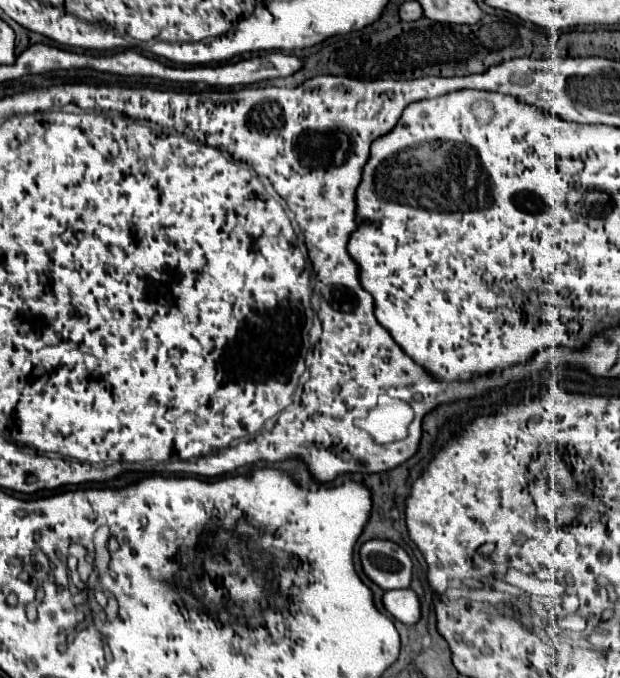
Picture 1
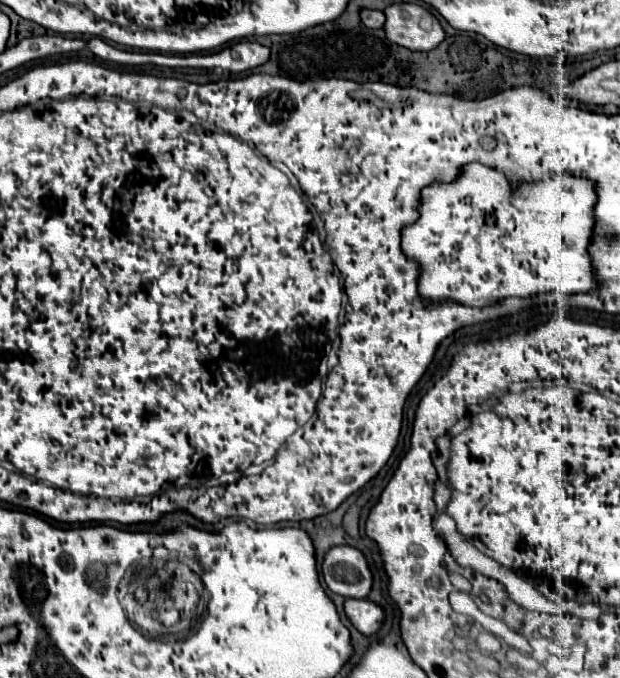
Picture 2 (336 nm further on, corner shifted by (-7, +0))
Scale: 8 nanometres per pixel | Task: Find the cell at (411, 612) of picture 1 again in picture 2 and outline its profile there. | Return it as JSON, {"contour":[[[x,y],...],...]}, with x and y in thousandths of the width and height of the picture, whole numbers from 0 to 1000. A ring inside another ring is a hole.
{"contour":[[[560,883],[553,898],[556,898],[556,907],[563,910],[566,922],[585,937],[608,934],[615,925],[615,916],[621,910],[618,898],[592,883]]]}

